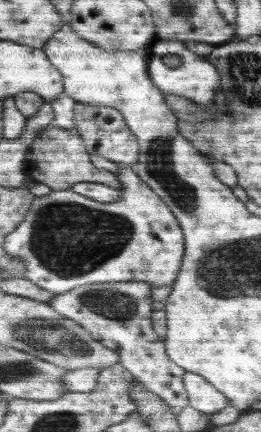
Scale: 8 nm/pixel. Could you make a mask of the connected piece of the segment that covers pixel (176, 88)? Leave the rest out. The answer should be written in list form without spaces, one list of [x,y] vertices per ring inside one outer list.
[[[186,52],[186,58],[178,68],[168,68],[160,58],[152,58],[147,68],[154,86],[164,95],[174,94],[204,108],[215,102],[216,90],[220,88],[220,76],[208,58]]]

